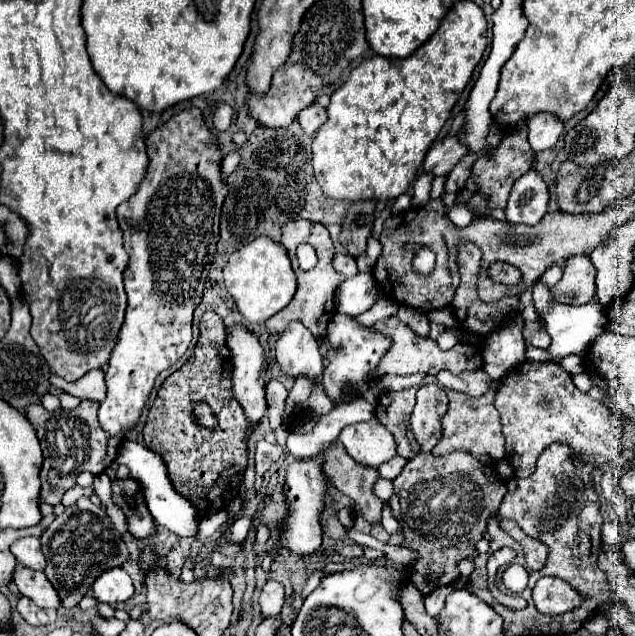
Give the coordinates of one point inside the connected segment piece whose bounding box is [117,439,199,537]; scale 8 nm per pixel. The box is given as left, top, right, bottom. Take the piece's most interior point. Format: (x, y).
(168, 508)

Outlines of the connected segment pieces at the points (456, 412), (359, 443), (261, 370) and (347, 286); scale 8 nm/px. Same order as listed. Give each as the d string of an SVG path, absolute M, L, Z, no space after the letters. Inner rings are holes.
M447 389L447 397L449 397L449 409L447 409L447 415L441 419L441 439L435 445L433 455L441 457L455 449L461 449L479 459L489 459L489 461L503 459L506 451L505 437L501 433L501 417L497 409L491 405L495 397L495 389L489 389L483 397L469 397L465 393Z
M375 417L345 427L339 433L339 441L345 445L347 453L365 467L379 467L395 457L393 435Z
M237 325L229 329L227 343L233 357L233 375L235 375L235 397L243 405L245 415L249 423L259 421L267 413L267 399L265 399L265 369L267 369L267 357L263 347L259 345L257 337L251 335L251 331L243 325Z
M357 273L355 277L345 279L337 289L337 311L347 315L359 315L381 297L379 285L373 273Z

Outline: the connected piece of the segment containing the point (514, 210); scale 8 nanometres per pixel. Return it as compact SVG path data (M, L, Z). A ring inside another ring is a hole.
M529 171L513 185L505 215L509 223L537 225L547 211L549 189L537 171Z

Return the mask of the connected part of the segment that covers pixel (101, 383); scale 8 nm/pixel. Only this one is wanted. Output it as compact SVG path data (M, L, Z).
M95 369L95 371L89 371L85 373L85 377L81 377L79 381L75 383L69 383L61 377L51 377L51 385L57 389L57 391L63 391L63 393L69 393L81 401L93 401L93 403L101 403L105 399L105 379L103 379L103 371L101 369Z

